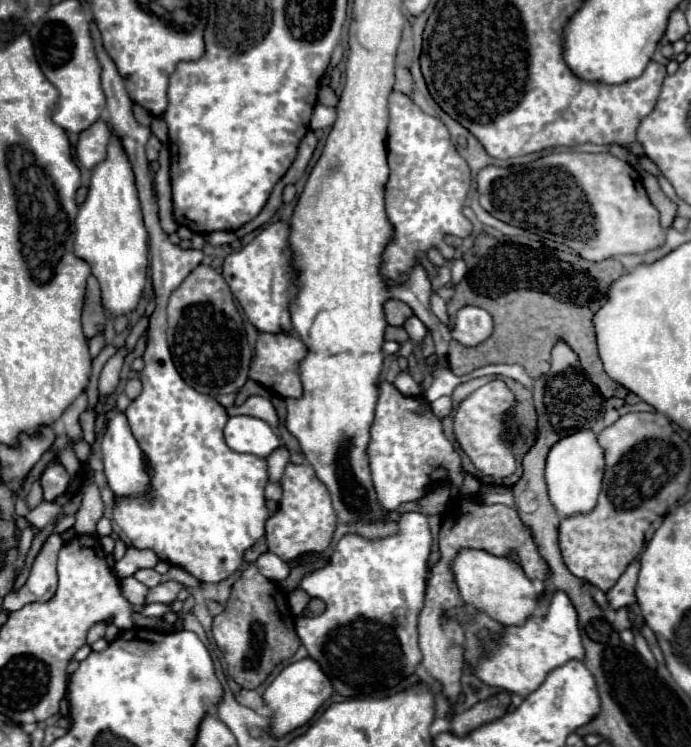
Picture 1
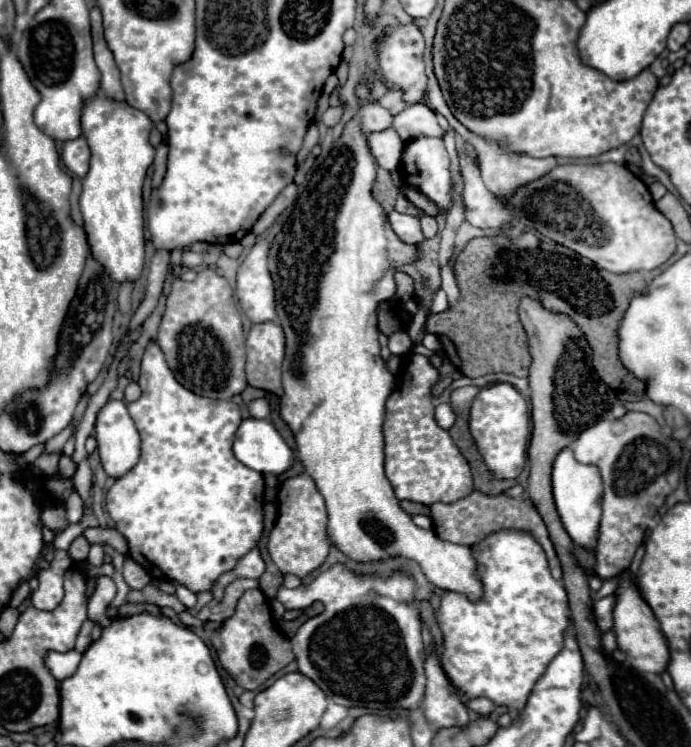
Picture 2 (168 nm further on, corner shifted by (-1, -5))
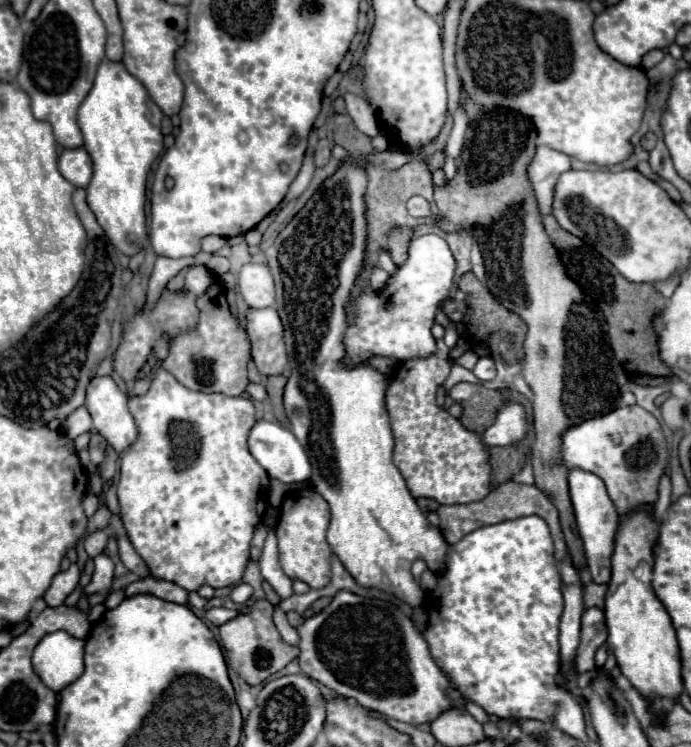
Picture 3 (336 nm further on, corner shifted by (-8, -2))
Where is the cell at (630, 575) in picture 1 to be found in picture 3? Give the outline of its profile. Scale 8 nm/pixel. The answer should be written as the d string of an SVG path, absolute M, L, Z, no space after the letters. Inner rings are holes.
M588 608L582 616L582 636L576 656L576 672L588 672L594 670L594 654L596 650L606 642L608 630L604 620L604 610L600 608Z

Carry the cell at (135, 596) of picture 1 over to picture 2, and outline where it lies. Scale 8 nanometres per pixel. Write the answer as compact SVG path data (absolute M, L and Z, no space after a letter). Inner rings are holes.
M125 557L123 577L125 577L125 581L127 581L127 585L129 585L131 589L143 589L145 585L151 583L149 573L147 573L139 563L135 563L131 557Z

